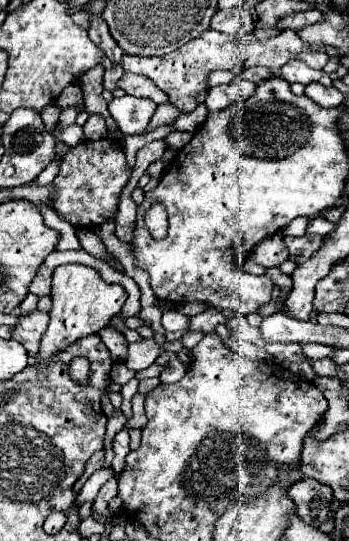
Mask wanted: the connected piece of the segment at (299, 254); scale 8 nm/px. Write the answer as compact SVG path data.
M304 234L300 238L292 238L292 236L284 236L284 244L288 246L288 252L290 252L290 260L300 264L300 262L306 262L322 244L320 236L316 234Z

